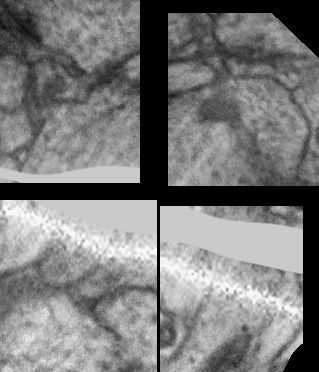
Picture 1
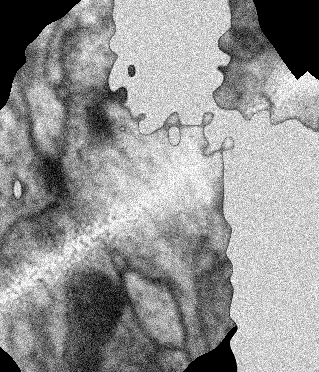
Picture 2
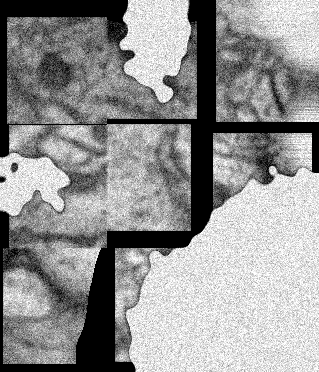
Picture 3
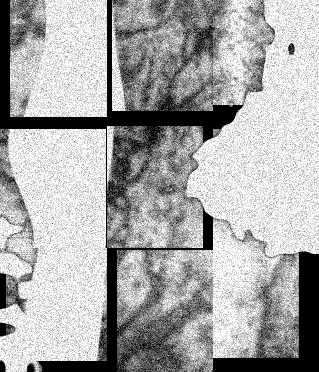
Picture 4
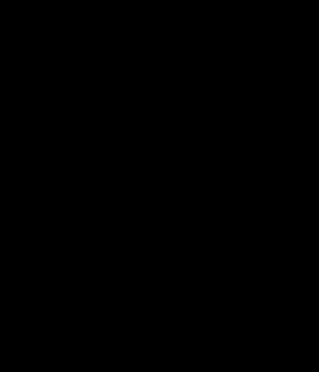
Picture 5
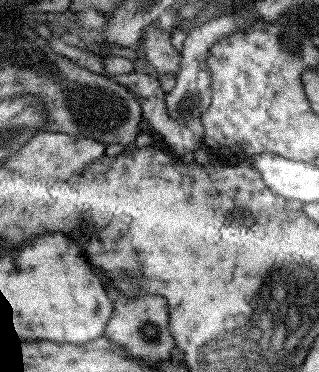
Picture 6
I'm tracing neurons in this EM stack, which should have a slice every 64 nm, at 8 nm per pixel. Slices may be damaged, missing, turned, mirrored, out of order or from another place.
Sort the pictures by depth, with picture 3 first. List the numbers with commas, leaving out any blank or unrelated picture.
3, 1, 4, 2, 6

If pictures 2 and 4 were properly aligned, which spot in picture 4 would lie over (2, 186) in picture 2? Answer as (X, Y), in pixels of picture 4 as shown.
(136, 84)

